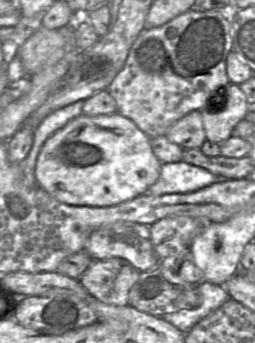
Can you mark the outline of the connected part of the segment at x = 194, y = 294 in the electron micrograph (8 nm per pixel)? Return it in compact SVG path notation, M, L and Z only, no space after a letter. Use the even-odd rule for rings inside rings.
M160 264L157 268L141 272L139 279L129 292L129 305L141 312L162 317L165 314L175 313L183 309L192 309L201 303L201 296L197 284L176 283L168 280L162 274Z

